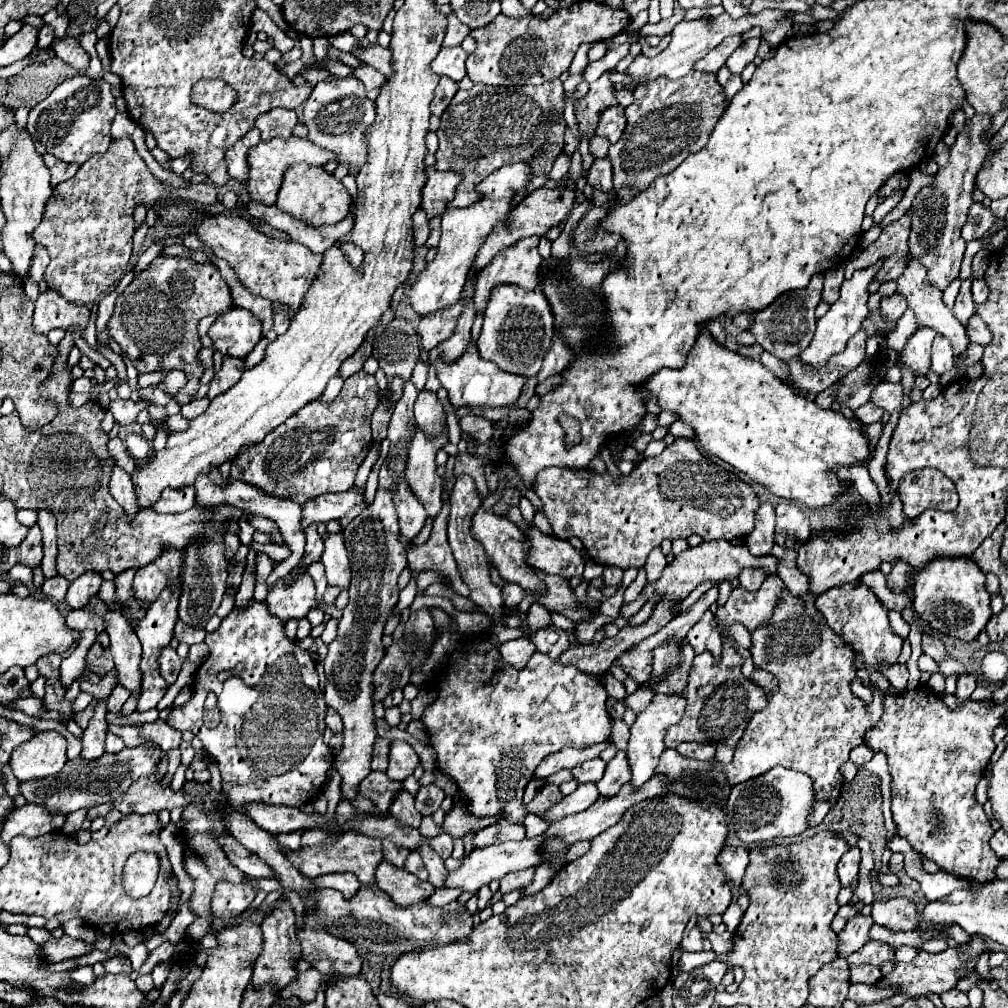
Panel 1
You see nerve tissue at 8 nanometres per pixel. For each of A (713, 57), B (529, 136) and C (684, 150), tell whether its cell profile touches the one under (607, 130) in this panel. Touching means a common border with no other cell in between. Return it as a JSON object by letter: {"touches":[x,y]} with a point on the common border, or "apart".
{"A":"apart","B":"apart","C":{"touches":[624,128]}}

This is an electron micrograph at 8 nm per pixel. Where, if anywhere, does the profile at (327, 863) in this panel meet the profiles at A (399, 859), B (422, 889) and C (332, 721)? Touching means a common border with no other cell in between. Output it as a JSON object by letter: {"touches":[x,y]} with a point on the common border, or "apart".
{"A":{"touches":[382,849]},"B":{"touches":[375,871]},"C":"apart"}

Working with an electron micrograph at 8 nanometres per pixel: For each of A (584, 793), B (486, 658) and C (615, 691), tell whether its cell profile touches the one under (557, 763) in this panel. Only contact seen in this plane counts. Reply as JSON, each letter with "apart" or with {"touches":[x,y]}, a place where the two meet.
{"A":"apart","B":{"touches":[564,748]},"C":"apart"}

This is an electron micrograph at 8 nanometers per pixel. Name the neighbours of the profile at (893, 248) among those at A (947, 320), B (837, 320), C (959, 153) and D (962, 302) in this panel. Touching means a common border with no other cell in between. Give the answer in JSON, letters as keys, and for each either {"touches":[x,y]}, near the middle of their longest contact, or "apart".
{"A":{"touches":[904,268]},"B":{"touches":[865,268]},"C":{"touches":[909,233]},"D":"apart"}

